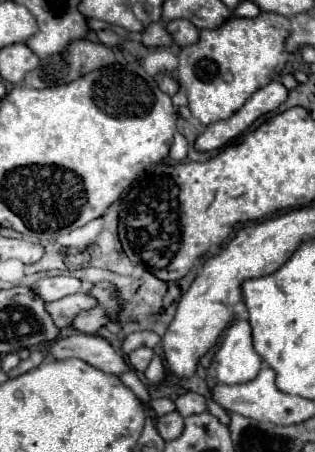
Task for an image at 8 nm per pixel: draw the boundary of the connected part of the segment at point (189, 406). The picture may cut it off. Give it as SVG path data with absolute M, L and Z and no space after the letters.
M185 393L175 399L175 407L181 417L203 413L205 411L205 397L201 397L197 393Z

